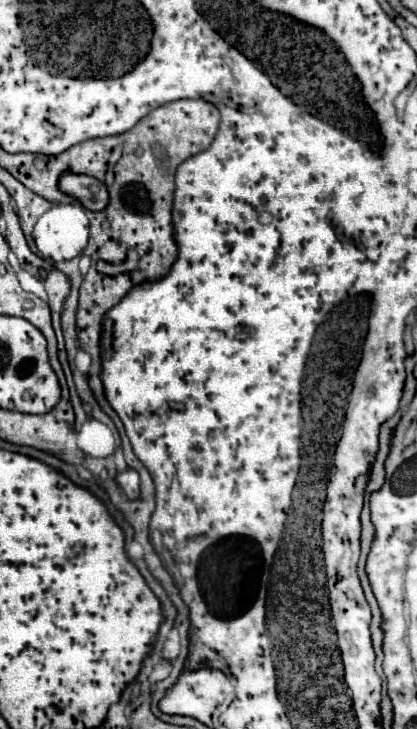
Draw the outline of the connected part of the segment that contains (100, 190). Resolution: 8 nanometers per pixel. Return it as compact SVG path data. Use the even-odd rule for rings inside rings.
M66 172L60 178L60 190L66 194L72 194L76 200L82 202L84 208L92 212L100 212L108 206L106 184L96 178L90 178L84 174L70 176L70 172Z

